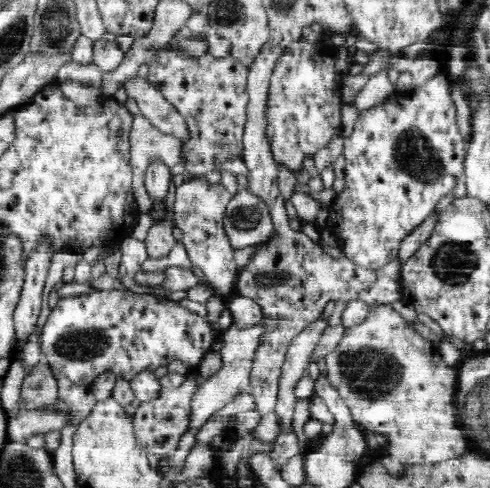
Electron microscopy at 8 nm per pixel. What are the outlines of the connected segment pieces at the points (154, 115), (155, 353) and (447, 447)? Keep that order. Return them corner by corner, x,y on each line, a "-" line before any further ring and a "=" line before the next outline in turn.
137,72
124,76
116,84
116,90
122,88
129,99
136,101
141,115
162,134
174,135
182,140
191,137
190,129
182,115
171,102
164,98
159,88
=
98,289
89,295
60,298
56,308
52,308
48,320
42,326
39,348
42,360
50,364
56,372
90,388
93,380
109,369
116,375
123,374
129,379
140,369
154,371
158,366
166,366
172,360
183,360
189,367
198,365
215,340
215,331
208,321
188,311
179,303
158,301
152,294
138,295
116,289
=
378,305
371,308
368,319
360,324
352,325
346,329
344,338
339,342
338,346
325,356
327,366
327,375
331,383
335,385
340,396
346,401
351,408
352,416
359,421
366,429
379,433
387,441
387,452
397,458
402,464
434,464
434,462
444,462
450,458
461,458
465,453
469,452
468,446
464,440
464,433
459,424
456,423
456,415
453,410
453,390
456,384
456,367
449,367
444,363
437,346
424,339
418,330
408,324
408,320
404,320
404,316
400,316
400,312
396,312
391,305

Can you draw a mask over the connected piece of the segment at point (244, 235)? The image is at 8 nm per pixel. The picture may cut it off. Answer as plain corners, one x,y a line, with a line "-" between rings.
238,191
228,202
223,213
222,228
234,251
260,246
268,241
273,232
264,202
248,191

